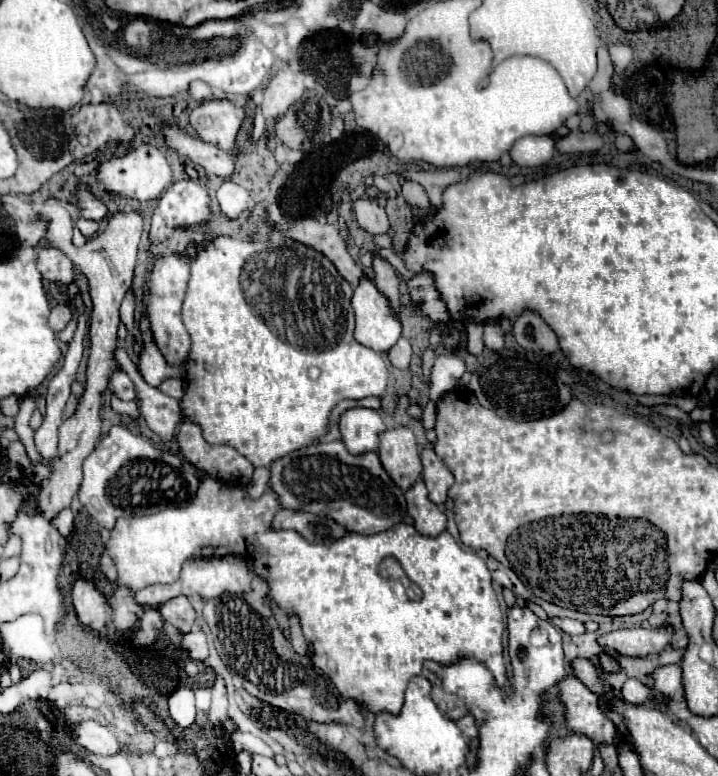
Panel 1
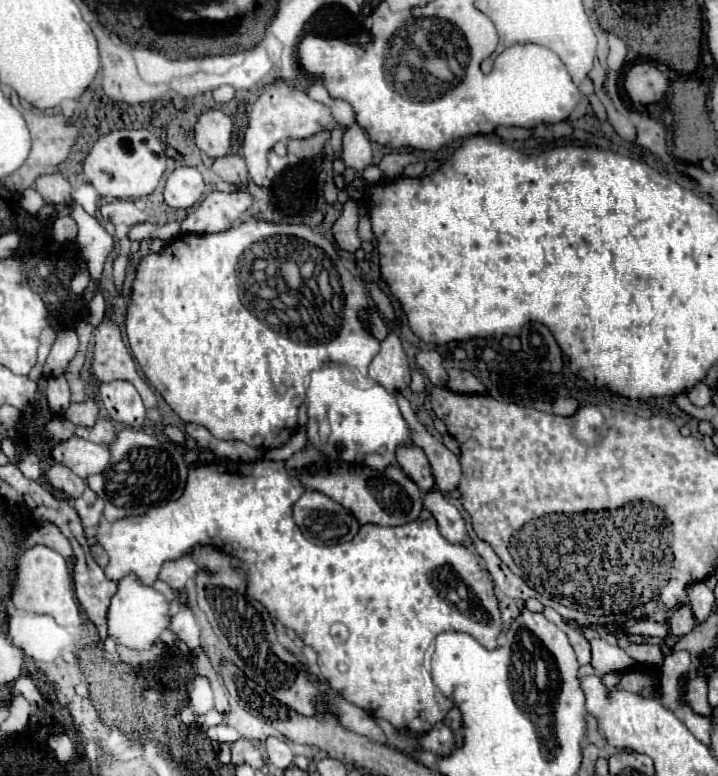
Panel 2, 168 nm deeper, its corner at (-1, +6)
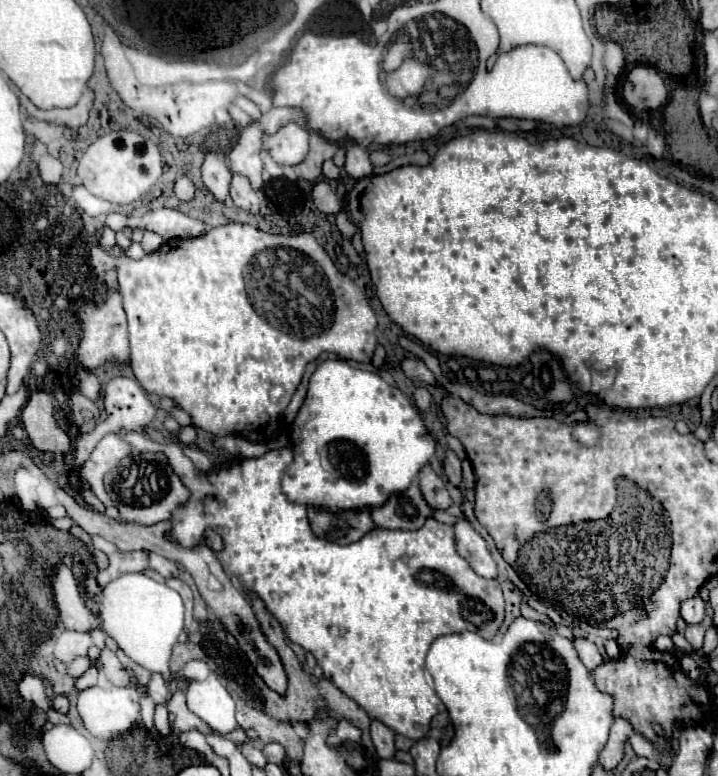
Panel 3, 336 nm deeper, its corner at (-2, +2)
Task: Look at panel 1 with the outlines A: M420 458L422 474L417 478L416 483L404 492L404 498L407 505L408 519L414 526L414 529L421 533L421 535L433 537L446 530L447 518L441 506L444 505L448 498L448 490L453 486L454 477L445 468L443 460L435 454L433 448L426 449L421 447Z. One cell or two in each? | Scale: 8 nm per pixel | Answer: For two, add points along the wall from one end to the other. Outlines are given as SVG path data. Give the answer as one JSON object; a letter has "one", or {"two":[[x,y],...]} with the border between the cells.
{"A":{"two":[[421,475],[428,498],[440,507]]}}

